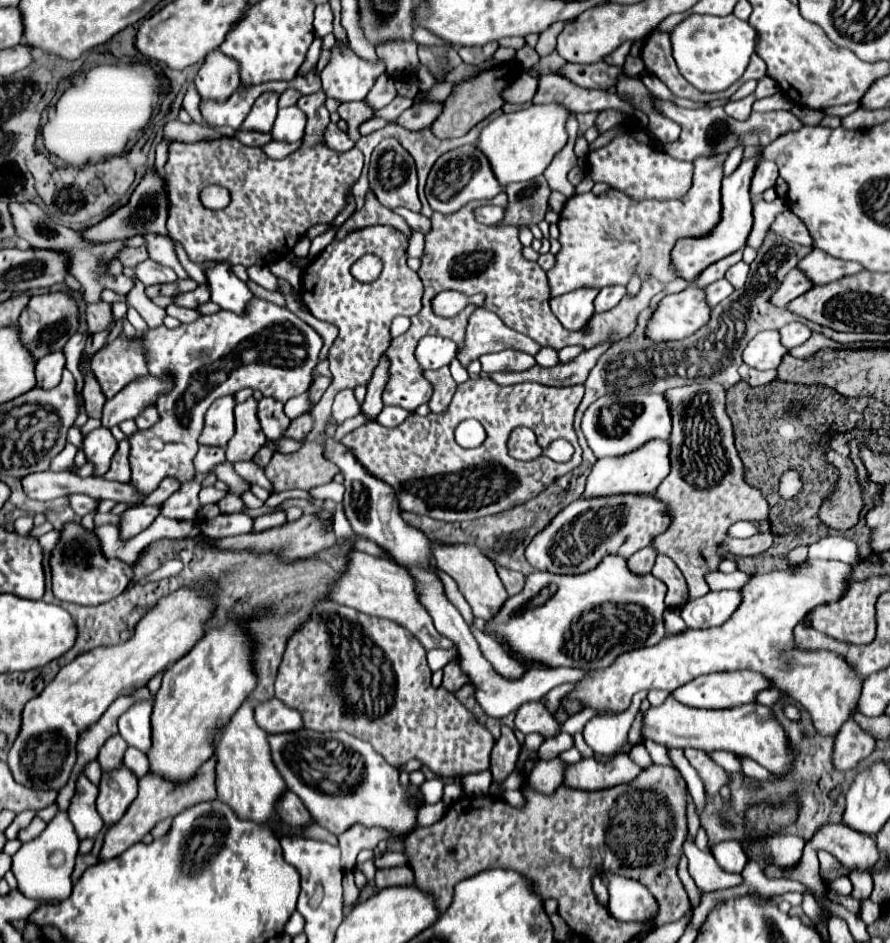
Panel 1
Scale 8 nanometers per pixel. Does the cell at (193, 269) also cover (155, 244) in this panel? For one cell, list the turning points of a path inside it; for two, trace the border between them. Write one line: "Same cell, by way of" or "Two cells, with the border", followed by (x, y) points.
Two cells, with the border (170, 238), (173, 242), (175, 253), (179, 258), (179, 263), (185, 268), (190, 278)

